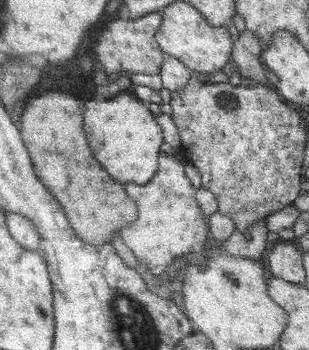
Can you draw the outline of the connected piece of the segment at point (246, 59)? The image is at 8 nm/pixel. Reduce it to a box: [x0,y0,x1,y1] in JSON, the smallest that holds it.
[231,30,270,84]

